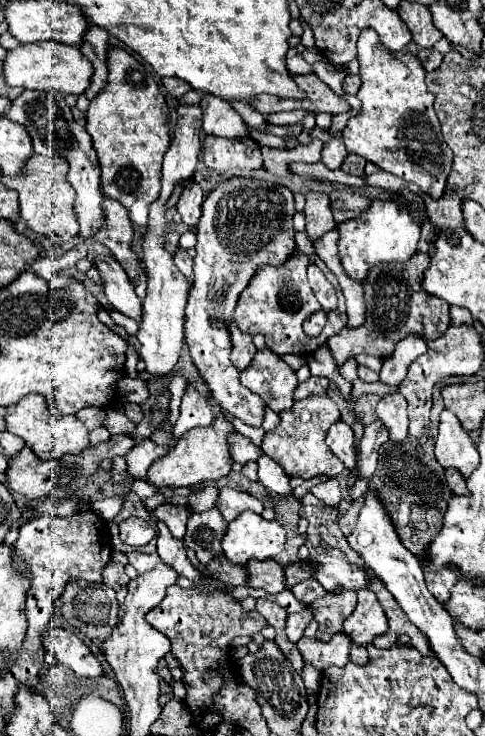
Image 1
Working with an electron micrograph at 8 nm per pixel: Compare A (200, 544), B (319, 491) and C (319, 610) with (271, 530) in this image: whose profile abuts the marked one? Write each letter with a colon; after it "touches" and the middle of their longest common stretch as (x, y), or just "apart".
A: touches (223, 537)
B: apart
C: apart

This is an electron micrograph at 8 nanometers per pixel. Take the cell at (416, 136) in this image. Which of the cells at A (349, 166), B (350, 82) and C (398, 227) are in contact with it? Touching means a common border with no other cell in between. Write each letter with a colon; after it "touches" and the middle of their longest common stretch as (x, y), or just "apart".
A: touches (358, 155)
B: touches (360, 84)
C: apart

